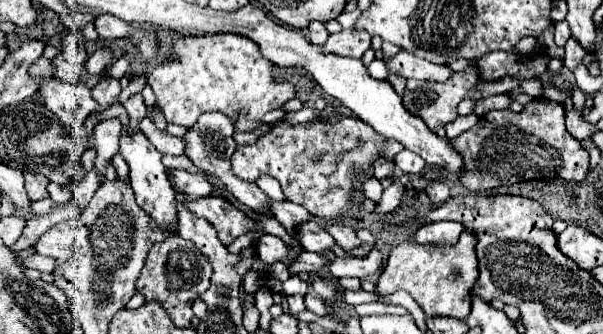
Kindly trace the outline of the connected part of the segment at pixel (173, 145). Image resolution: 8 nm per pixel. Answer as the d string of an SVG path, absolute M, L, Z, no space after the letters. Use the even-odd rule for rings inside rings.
M144 118L140 122L140 130L144 132L144 136L154 144L154 148L160 154L172 154L172 156L182 156L182 140L176 136L170 136L162 130L158 130L154 126L154 122L150 118Z

